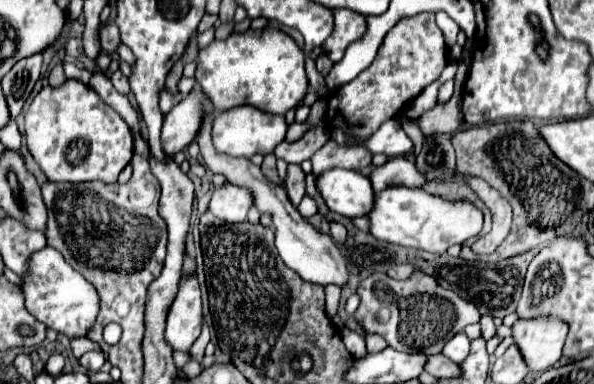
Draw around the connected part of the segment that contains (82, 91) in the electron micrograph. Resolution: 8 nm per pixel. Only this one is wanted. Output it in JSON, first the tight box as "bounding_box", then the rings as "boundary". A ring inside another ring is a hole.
{"bounding_box":[24,80,132,184],"boundary":[[[66,80],[62,86],[52,88],[44,86],[32,100],[30,108],[24,114],[24,136],[28,152],[40,164],[42,172],[52,182],[90,182],[100,180],[112,184],[118,180],[118,174],[132,160],[132,132],[128,124],[106,106],[100,96],[86,84],[78,80]]]}

